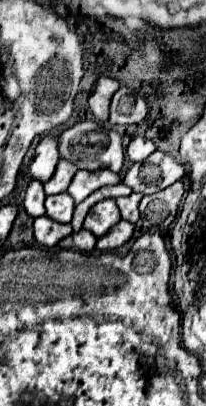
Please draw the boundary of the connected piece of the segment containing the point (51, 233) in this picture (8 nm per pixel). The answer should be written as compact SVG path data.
M37 217L35 219L35 239L43 245L43 247L55 247L61 239L65 239L67 235L71 235L73 229L71 225L63 225L57 223L49 217Z

